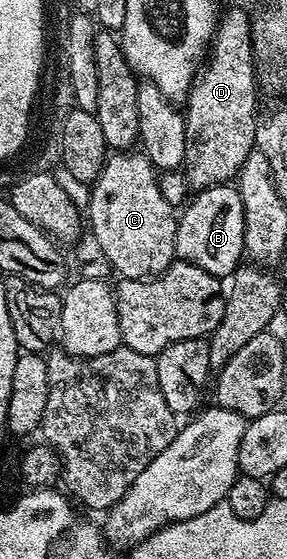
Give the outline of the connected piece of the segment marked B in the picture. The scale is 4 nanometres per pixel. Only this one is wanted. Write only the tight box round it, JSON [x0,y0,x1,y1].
[175,185,245,277]

